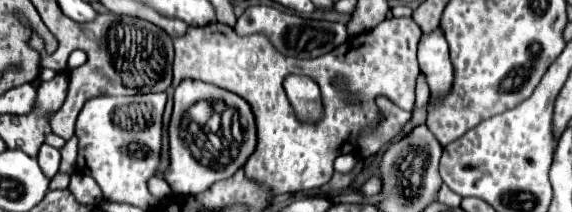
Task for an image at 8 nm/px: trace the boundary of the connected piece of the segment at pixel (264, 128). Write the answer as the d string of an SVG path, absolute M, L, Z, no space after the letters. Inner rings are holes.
M391 17L379 23L375 29L361 33L359 37L347 39L341 47L335 51L321 55L317 59L295 59L285 57L279 51L273 49L273 45L267 41L265 35L247 35L239 37L231 27L221 23L211 23L205 27L189 27L189 31L177 39L173 39L175 47L175 59L173 59L173 87L177 87L183 79L197 79L205 81L217 87L223 87L239 97L243 97L249 105L253 105L253 115L257 119L257 151L247 159L245 163L245 175L265 187L271 189L273 195L281 193L295 193L295 191L307 191L325 185L333 175L333 161L341 153L355 153L357 151L357 137L361 129L373 127L379 121L379 111L375 107L375 97L383 95L391 99L395 105L399 105L405 111L411 111L415 105L415 79L419 75L419 63L417 63L417 43L421 39L421 29L413 21L413 17ZM291 73L307 75L317 81L321 89L321 101L323 101L323 115L321 119L311 125L297 119L285 89L283 79ZM333 79L341 79L345 83L345 89L349 91L351 99L347 101L341 91L335 91Z

